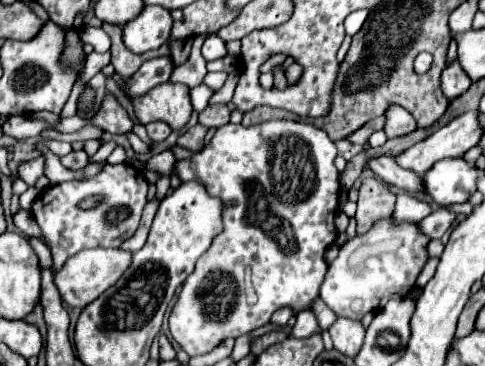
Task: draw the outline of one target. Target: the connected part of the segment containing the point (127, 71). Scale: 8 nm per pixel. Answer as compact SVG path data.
M102 24L102 30L112 38L112 66L116 70L116 74L120 74L122 78L130 78L142 66L142 62L146 62L146 60L170 54L168 52L168 44L164 44L162 48L152 50L152 52L132 54L122 42L122 28L120 26L116 26L116 24Z

